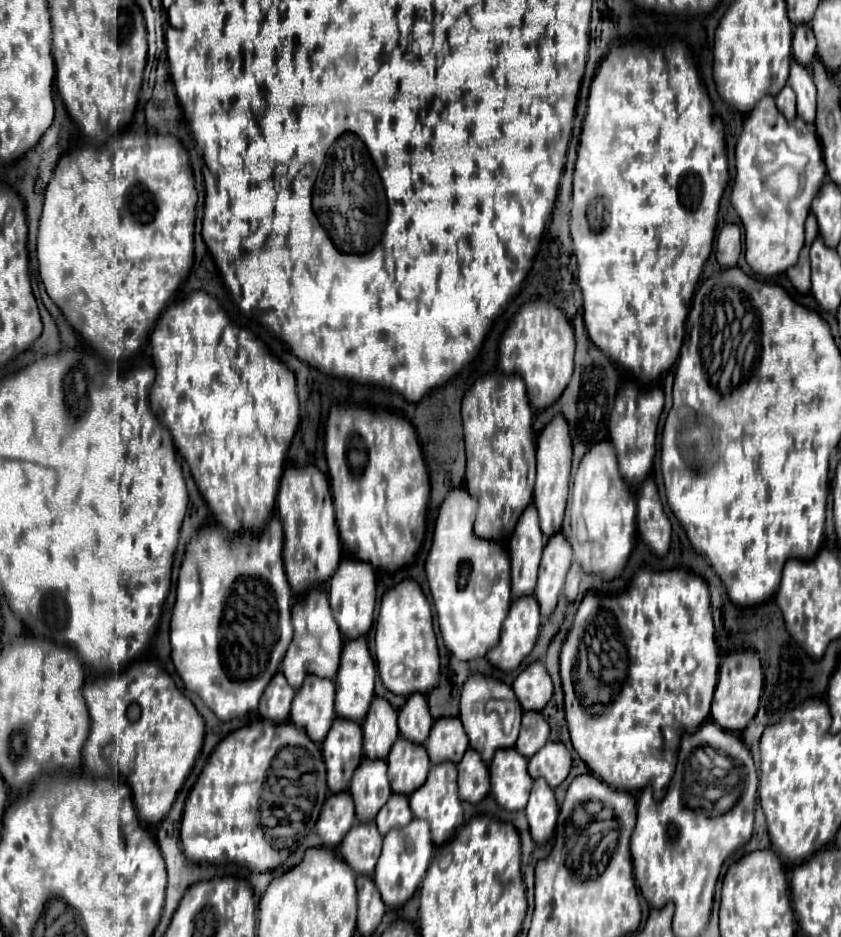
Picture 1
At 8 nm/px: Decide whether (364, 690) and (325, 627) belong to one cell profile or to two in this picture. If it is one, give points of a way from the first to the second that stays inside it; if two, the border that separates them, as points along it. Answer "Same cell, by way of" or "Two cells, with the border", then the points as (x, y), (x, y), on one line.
Two cells, with the border (334, 682), (338, 669), (340, 668), (340, 659), (345, 640)

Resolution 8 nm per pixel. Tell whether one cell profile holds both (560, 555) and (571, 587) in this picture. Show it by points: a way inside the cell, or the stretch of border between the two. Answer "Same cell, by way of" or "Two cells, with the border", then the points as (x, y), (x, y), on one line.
Two cells, with the border (563, 593), (563, 588), (565, 585), (565, 580), (568, 571), (571, 565), (574, 564)

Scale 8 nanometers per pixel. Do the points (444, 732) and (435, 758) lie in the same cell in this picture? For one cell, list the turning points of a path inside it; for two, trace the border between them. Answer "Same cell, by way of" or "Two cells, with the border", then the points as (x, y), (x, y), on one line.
Same cell, by way of (435, 738)

